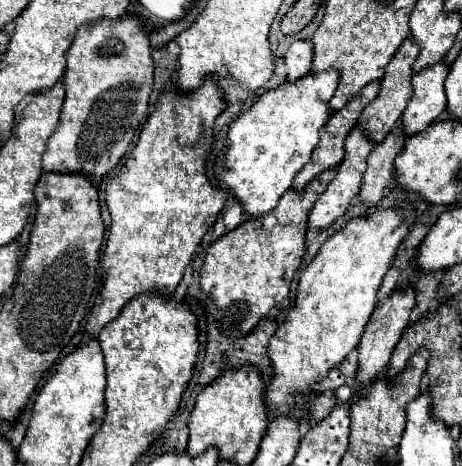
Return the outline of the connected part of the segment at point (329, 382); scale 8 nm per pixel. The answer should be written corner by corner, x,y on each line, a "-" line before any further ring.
332,369
332,371
328,373
328,377
324,377
324,379
314,387
314,391
316,391
316,395
318,395
318,393
322,393
322,391
326,391
326,389
338,389
340,385
344,385
346,382
347,379
340,369

